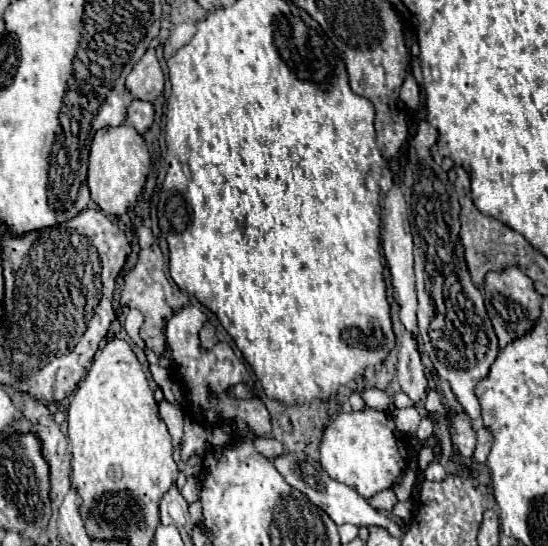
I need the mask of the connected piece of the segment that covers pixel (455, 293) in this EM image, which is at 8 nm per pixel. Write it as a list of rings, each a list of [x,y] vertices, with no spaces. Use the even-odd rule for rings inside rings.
[[[420,122],[416,136],[410,140],[408,166],[404,168],[402,192],[406,206],[410,208],[410,230],[414,238],[414,274],[418,294],[418,330],[424,340],[424,350],[430,356],[438,374],[450,382],[452,392],[462,404],[464,412],[472,418],[480,418],[480,404],[474,394],[474,386],[484,378],[498,356],[498,338],[484,308],[480,290],[470,278],[466,268],[464,250],[460,242],[460,204],[454,184],[446,172],[430,158],[430,146],[436,142],[436,128],[428,122]],[[442,314],[444,326],[440,336],[430,336],[430,324],[434,316]]]

